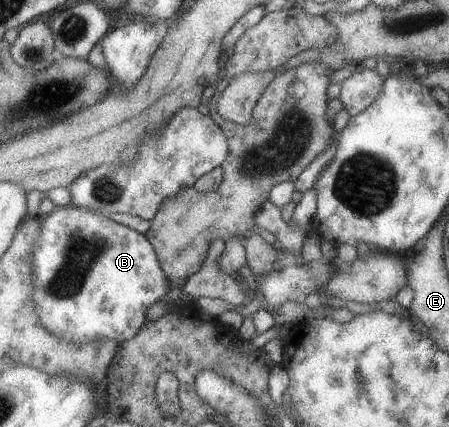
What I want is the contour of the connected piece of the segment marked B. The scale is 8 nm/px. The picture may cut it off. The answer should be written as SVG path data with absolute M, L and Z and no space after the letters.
M72 205L57 206L41 219L41 236L35 241L32 257L33 300L41 325L73 344L94 338L108 338L119 344L134 337L146 322L148 308L172 289L150 240L108 216Z

